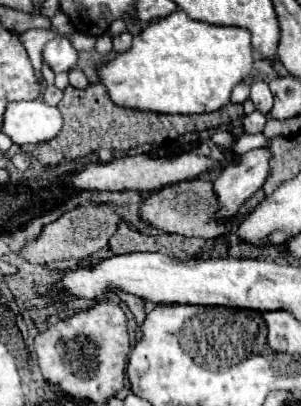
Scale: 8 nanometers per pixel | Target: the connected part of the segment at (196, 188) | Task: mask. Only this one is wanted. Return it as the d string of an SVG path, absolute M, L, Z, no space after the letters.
M203 178L177 182L171 186L165 186L157 194L151 194L141 204L141 214L159 230L163 232L175 232L181 236L199 236L199 238L217 238L223 236L233 222L221 222L213 216L219 210L219 200L213 192L213 184Z

